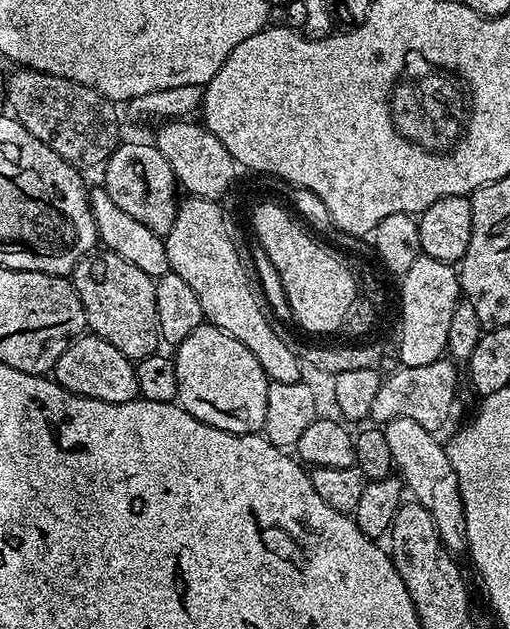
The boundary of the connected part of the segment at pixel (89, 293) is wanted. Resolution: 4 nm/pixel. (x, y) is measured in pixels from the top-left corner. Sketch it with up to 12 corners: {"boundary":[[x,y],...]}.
{"boundary":[[109,251],[74,265],[86,329],[159,352],[155,278]]}

